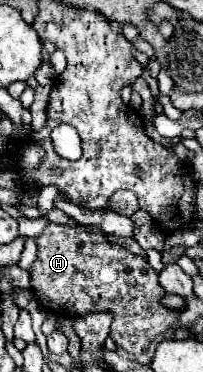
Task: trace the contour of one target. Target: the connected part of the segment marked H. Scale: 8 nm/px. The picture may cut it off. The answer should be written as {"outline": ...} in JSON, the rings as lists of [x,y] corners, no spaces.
{"outline":[[[49,222],[43,234],[35,238],[35,242],[39,246],[39,252],[37,252],[37,260],[33,262],[29,274],[31,274],[31,286],[45,310],[57,310],[57,314],[63,314],[63,316],[113,310],[115,320],[111,328],[111,338],[119,348],[131,354],[143,354],[155,336],[181,326],[179,310],[163,306],[161,300],[167,292],[159,284],[159,274],[149,266],[147,258],[137,256],[129,252],[127,248],[109,242],[107,234],[101,228],[85,226],[85,224],[69,226],[69,224]]]}

